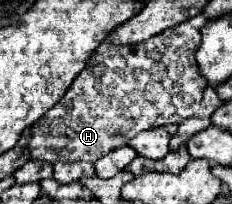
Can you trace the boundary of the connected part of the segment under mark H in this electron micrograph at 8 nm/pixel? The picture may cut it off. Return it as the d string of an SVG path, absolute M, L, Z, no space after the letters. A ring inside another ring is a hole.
M188 21L170 27L152 39L134 45L114 45L102 43L100 49L90 57L86 69L76 77L72 89L68 89L68 105L56 103L42 121L32 127L32 141L30 141L30 155L38 161L98 161L106 153L128 145L132 137L140 131L148 131L154 127L162 127L168 123L180 123L192 117L200 109L202 93L208 87L204 81L198 63L196 63L196 49L200 45L200 31L192 27Z

